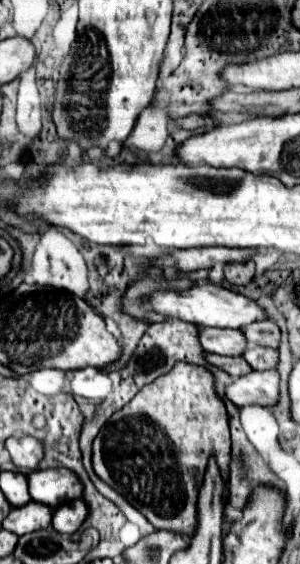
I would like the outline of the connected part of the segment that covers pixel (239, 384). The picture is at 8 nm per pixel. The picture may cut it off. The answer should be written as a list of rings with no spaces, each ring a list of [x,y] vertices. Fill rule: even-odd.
[[[275,369],[251,371],[225,387],[225,395],[235,405],[275,405],[279,395],[279,373]]]

